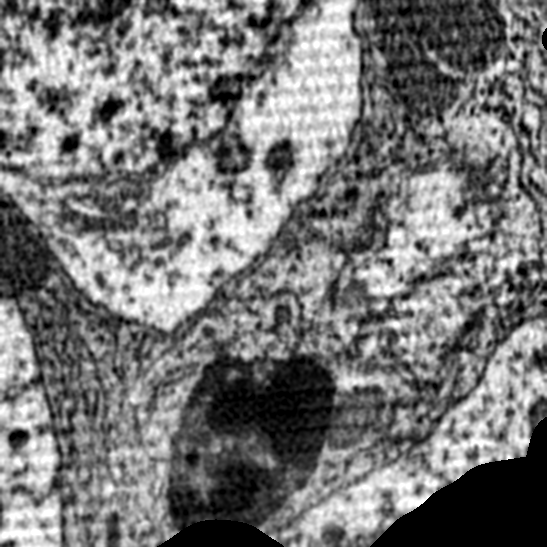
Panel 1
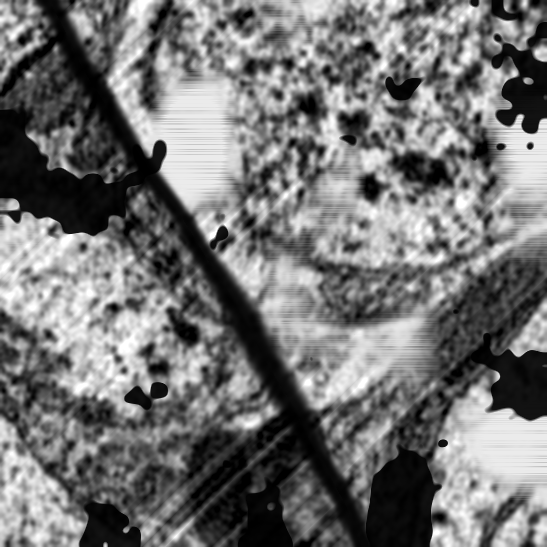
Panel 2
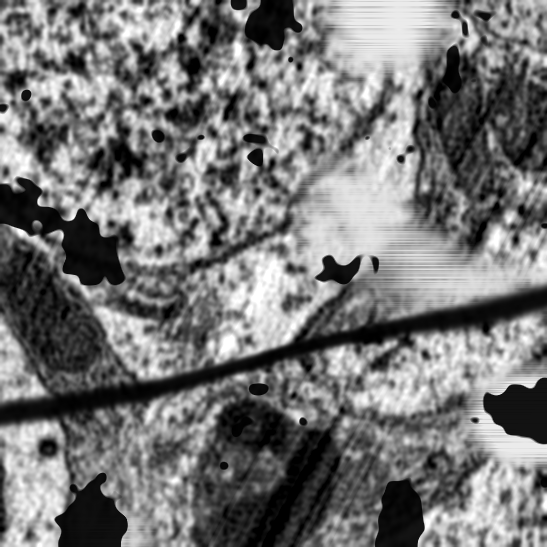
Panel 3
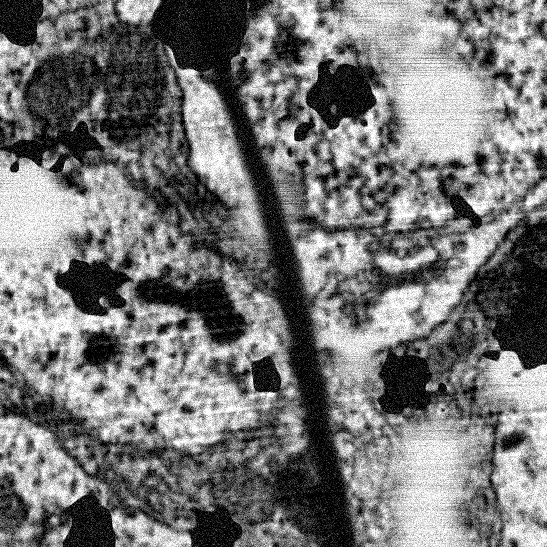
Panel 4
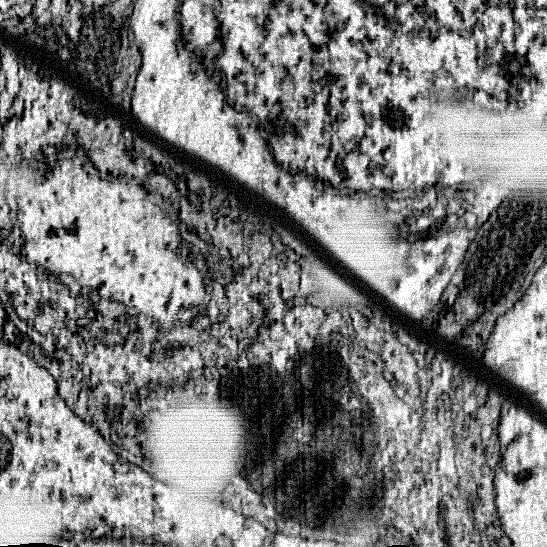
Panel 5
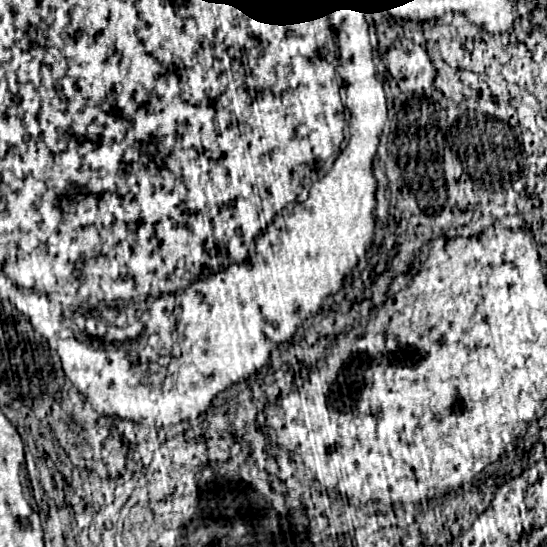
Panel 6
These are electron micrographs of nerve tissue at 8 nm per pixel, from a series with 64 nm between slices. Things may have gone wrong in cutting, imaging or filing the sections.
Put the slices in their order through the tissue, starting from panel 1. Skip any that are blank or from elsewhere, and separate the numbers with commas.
1, 5, 2, 3, 6, 4

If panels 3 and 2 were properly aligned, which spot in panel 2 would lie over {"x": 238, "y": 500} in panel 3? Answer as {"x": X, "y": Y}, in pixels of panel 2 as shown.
{"x": 291, "y": 520}

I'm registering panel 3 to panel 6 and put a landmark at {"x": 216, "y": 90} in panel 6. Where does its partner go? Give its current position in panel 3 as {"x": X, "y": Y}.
{"x": 259, "y": 51}

